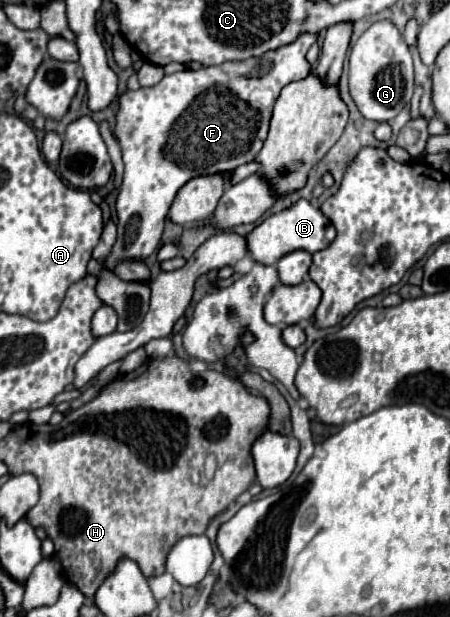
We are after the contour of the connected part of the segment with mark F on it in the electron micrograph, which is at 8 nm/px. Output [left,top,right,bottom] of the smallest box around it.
[103,33,317,269]

